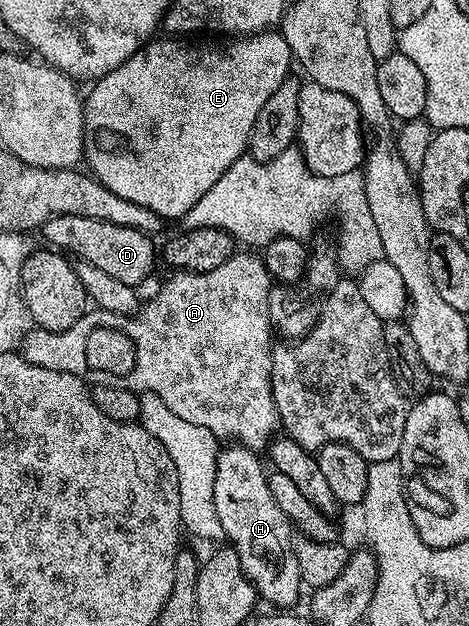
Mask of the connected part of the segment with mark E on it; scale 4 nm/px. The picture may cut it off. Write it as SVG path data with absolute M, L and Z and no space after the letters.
M276 29L260 31L257 35L228 37L224 39L225 43L192 43L196 41L189 41L184 37L160 38L156 37L145 43L126 61L122 61L118 69L106 73L91 84L92 92L84 99L84 159L92 178L106 185L110 193L118 193L118 197L126 197L126 201L134 201L134 205L142 205L142 209L158 213L161 220L180 221L187 211L194 209L194 205L202 201L202 197L210 190L210 185L214 185L214 181L218 181L218 177L222 177L222 173L226 173L230 165L234 165L234 161L238 161L247 152L250 129L254 129L254 117L258 117L262 105L270 101L274 89L278 89L278 85L282 85L290 77L291 71L288 70L294 67L294 60L290 45L286 45L283 34Z

